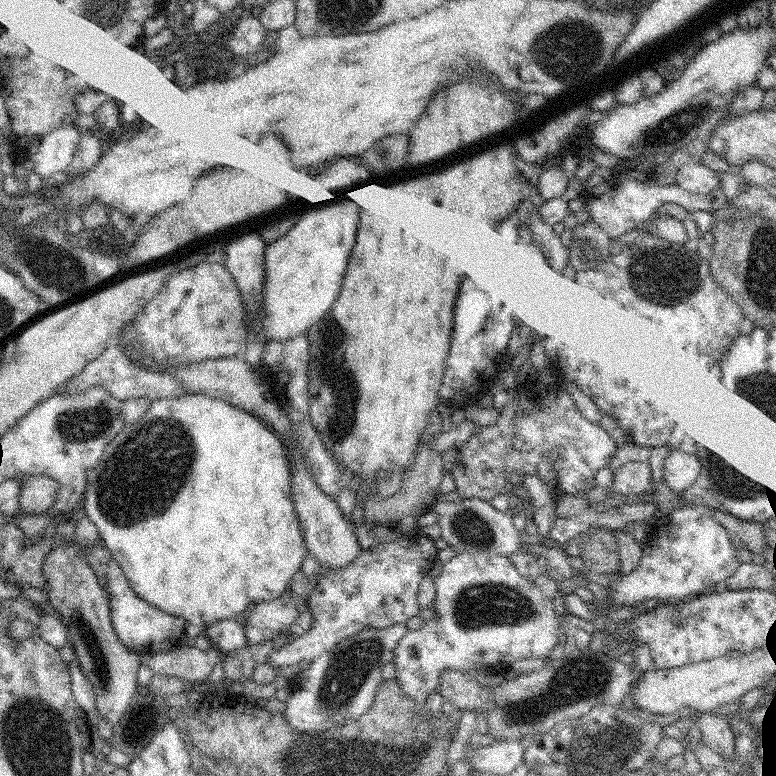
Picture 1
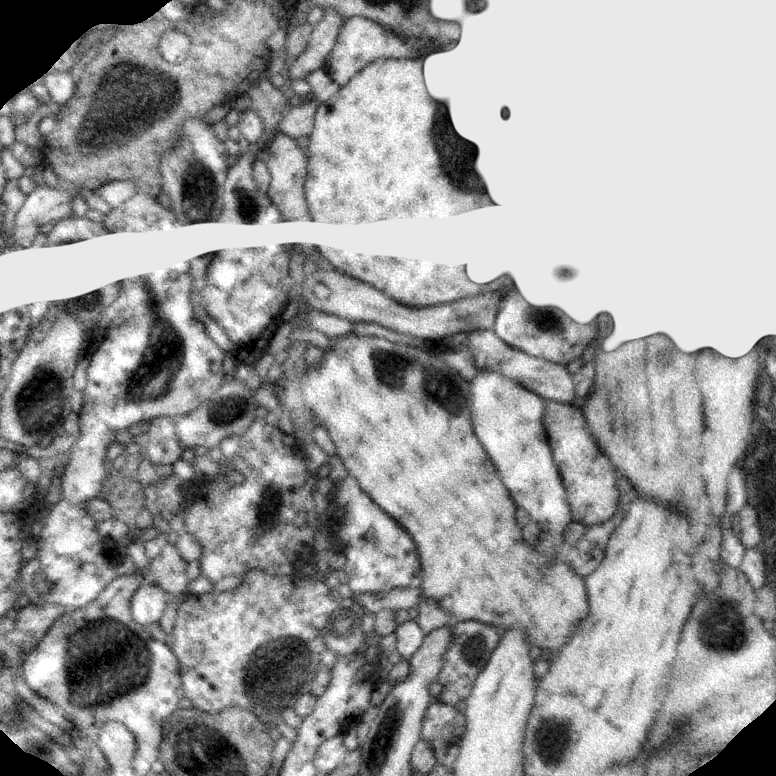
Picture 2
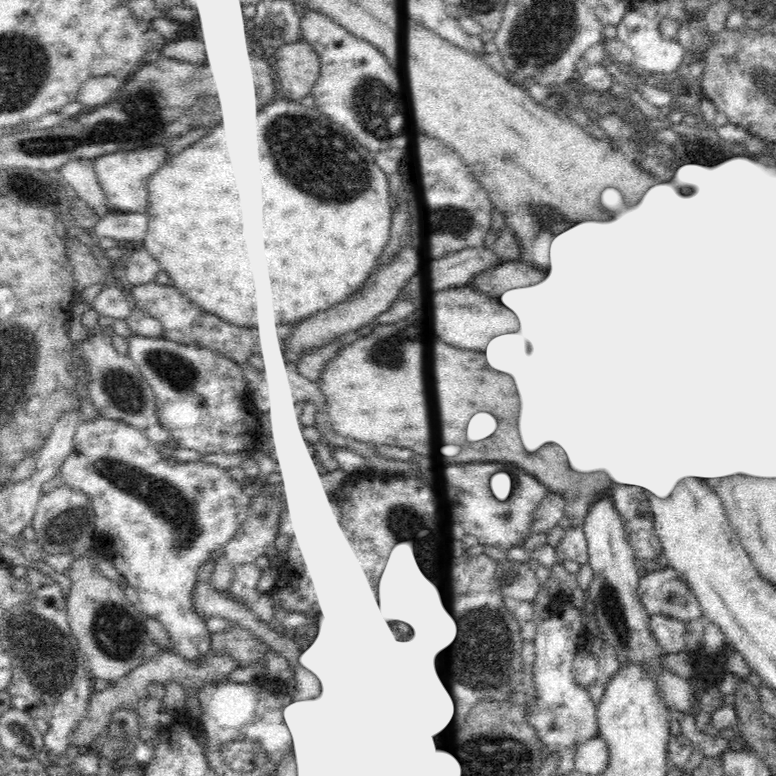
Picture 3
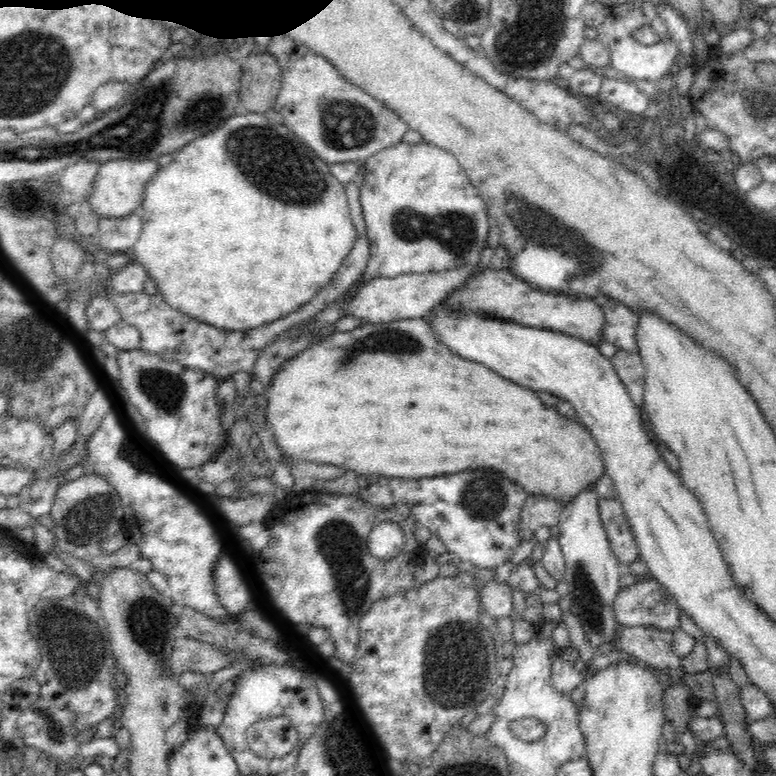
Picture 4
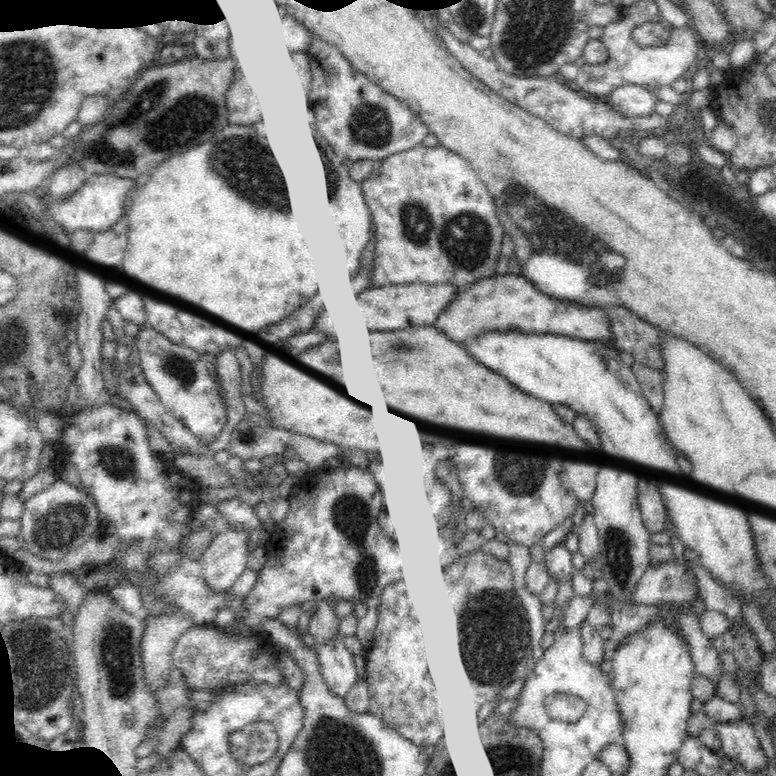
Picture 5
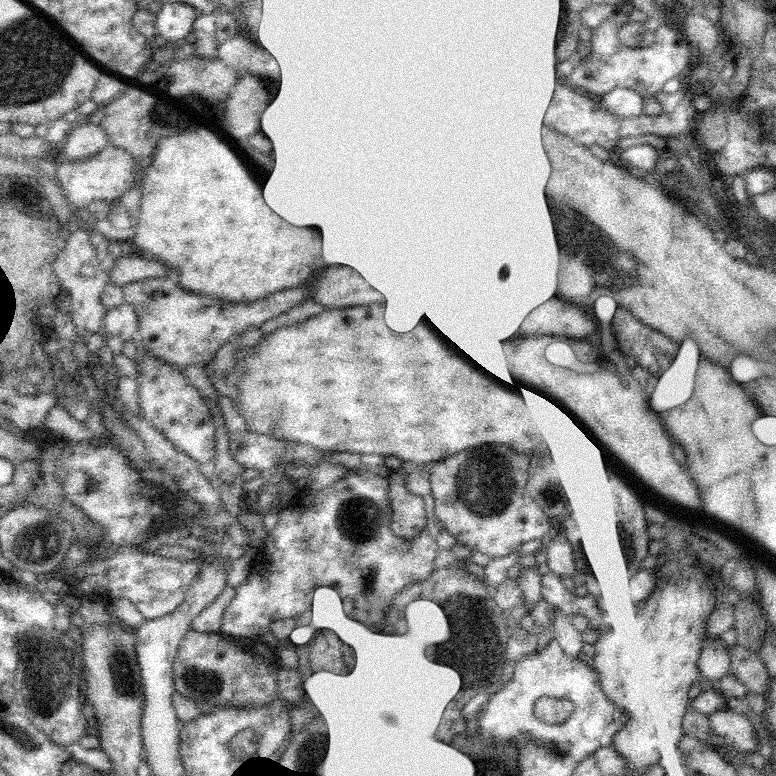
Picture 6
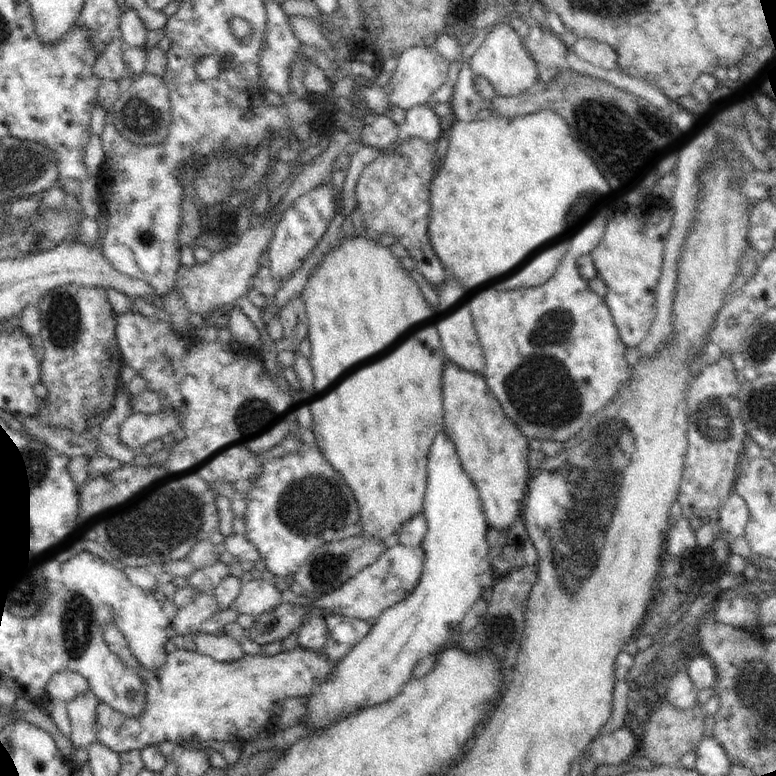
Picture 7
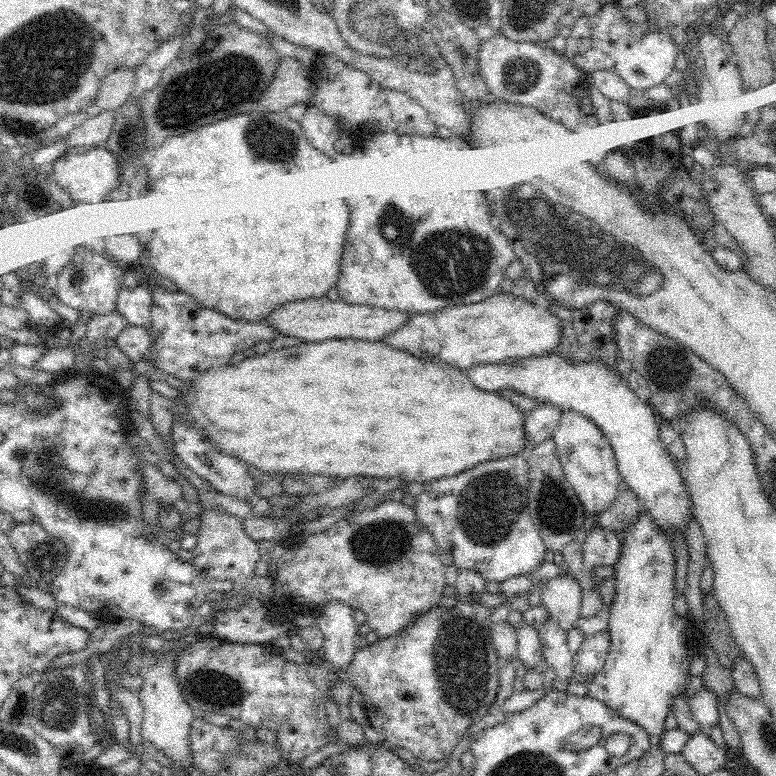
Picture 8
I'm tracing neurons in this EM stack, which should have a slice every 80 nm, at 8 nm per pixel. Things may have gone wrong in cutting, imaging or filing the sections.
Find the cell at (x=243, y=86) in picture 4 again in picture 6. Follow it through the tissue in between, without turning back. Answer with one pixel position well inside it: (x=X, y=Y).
(x=248, y=109)

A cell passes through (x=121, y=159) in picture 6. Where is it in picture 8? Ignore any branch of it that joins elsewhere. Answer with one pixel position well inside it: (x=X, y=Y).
(x=88, y=176)

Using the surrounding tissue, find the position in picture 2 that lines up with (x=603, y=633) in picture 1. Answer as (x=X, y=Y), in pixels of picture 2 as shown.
(x=67, y=441)

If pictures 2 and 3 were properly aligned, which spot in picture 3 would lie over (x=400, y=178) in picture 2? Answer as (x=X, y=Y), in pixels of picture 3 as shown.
(x=289, y=236)

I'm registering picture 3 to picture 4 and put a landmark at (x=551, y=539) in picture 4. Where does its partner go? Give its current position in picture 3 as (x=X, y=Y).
(x=571, y=528)

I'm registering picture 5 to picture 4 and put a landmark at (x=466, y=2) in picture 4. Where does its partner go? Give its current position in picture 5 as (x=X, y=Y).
(x=471, y=4)

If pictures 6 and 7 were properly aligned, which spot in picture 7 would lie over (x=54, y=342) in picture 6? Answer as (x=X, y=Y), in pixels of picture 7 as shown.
(x=342, y=80)

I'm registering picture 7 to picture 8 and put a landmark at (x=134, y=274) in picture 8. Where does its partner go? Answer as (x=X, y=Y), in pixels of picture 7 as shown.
(x=444, y=112)

